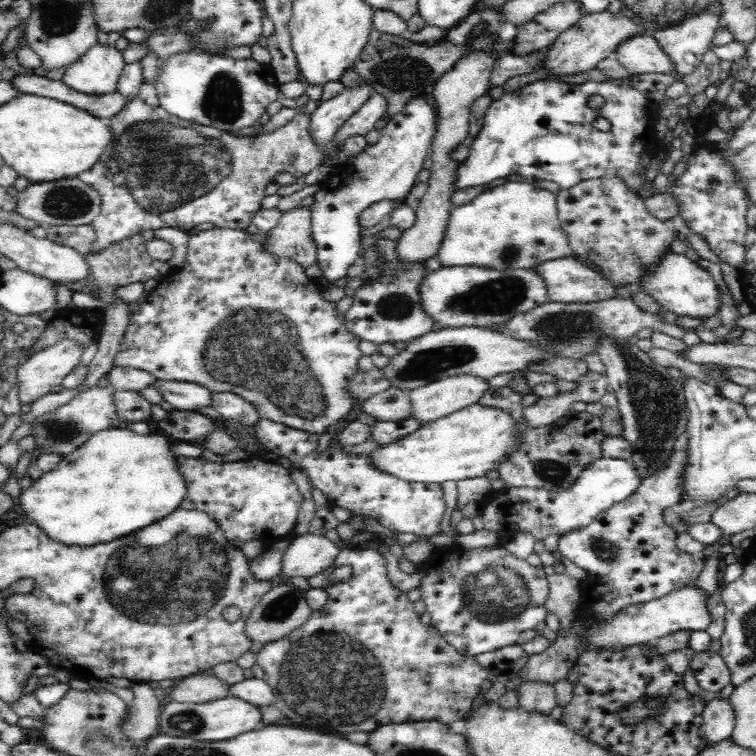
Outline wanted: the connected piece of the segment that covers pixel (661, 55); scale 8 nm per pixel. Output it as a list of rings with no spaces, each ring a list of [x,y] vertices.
[[[640,34],[620,44],[615,51],[616,61],[632,75],[657,74],[673,76],[681,81],[674,68],[676,65],[668,59],[664,49],[652,34]]]

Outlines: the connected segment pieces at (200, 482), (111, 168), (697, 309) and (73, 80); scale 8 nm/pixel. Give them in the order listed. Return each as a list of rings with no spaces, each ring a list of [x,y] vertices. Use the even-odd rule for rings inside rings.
[[[252,456],[245,461],[232,462],[211,462],[204,457],[179,458],[179,472],[184,474],[184,481],[188,488],[187,496],[180,509],[196,509],[200,512],[211,514],[211,518],[223,529],[224,536],[236,549],[241,549],[242,545],[252,540],[262,541],[264,544],[271,544],[285,536],[293,533],[296,526],[300,507],[303,503],[303,496],[298,491],[298,487],[292,481],[290,470],[277,462],[278,456]]]
[[[373,93],[360,108],[344,122],[336,137],[328,147],[316,145],[310,133],[310,115],[301,112],[284,126],[272,134],[262,134],[256,140],[236,138],[230,132],[214,128],[212,125],[192,123],[180,120],[178,116],[168,114],[160,106],[146,104],[139,96],[126,103],[126,106],[111,118],[112,144],[102,152],[102,156],[94,166],[77,177],[98,191],[101,198],[101,209],[91,222],[96,231],[96,240],[92,242],[90,251],[98,252],[110,244],[120,242],[129,236],[140,235],[142,230],[158,230],[158,228],[179,228],[189,231],[200,222],[212,222],[218,228],[244,231],[251,223],[251,216],[262,207],[260,202],[265,197],[266,184],[278,172],[288,172],[296,178],[310,174],[310,170],[327,163],[328,155],[342,146],[350,136],[365,136],[374,129],[374,124],[387,111],[386,97]]]
[[[680,250],[667,252],[659,263],[651,270],[651,274],[644,280],[644,290],[666,311],[675,312],[678,316],[693,316],[694,318],[708,318],[720,308],[720,293],[710,273],[698,263],[691,261]]]
[[[97,43],[74,64],[66,67],[61,82],[76,92],[90,96],[114,92],[126,64],[122,56],[116,48]]]

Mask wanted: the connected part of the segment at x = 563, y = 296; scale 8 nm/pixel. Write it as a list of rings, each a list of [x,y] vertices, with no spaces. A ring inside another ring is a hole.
[[[560,257],[556,260],[547,260],[534,268],[546,285],[547,295],[552,302],[595,303],[601,300],[616,297],[616,286],[605,276],[586,266],[583,260],[577,257]]]

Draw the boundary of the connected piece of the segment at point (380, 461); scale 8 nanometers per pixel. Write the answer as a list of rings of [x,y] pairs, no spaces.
[[[476,402],[448,416],[426,422],[418,430],[401,436],[390,444],[380,445],[377,450],[369,454],[369,458],[371,458],[371,464],[378,470],[387,472],[388,475],[405,482],[441,484],[441,482],[456,482],[466,478],[486,478],[486,472],[497,470],[499,462],[514,450],[517,444],[516,434],[517,438],[522,438],[526,428],[526,417],[520,415],[518,420],[514,420],[503,410],[482,406]]]

